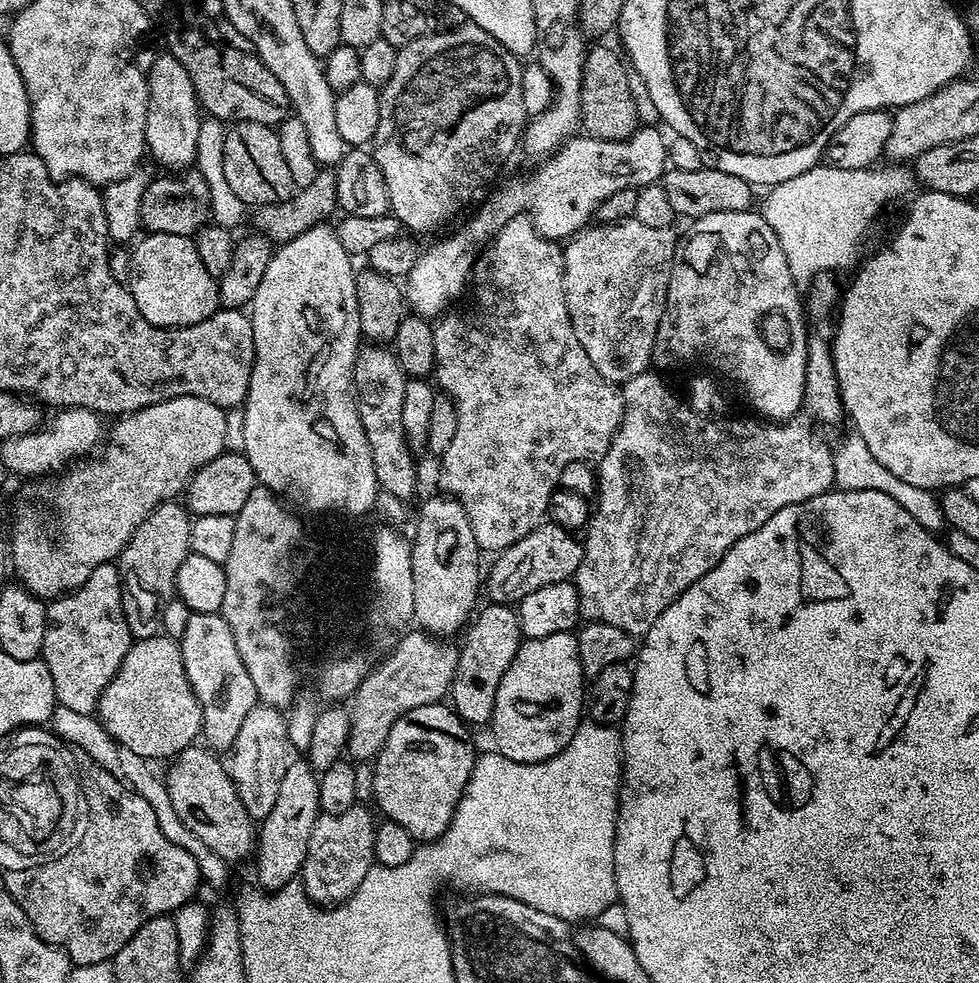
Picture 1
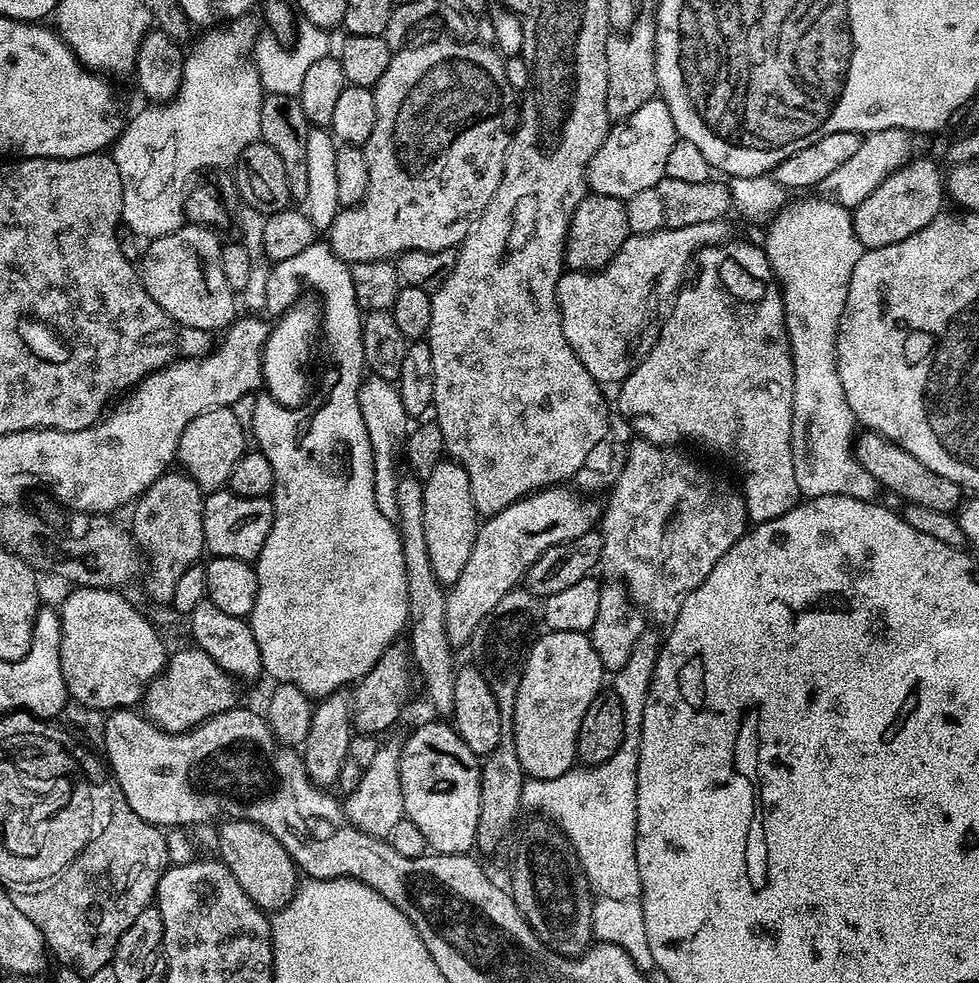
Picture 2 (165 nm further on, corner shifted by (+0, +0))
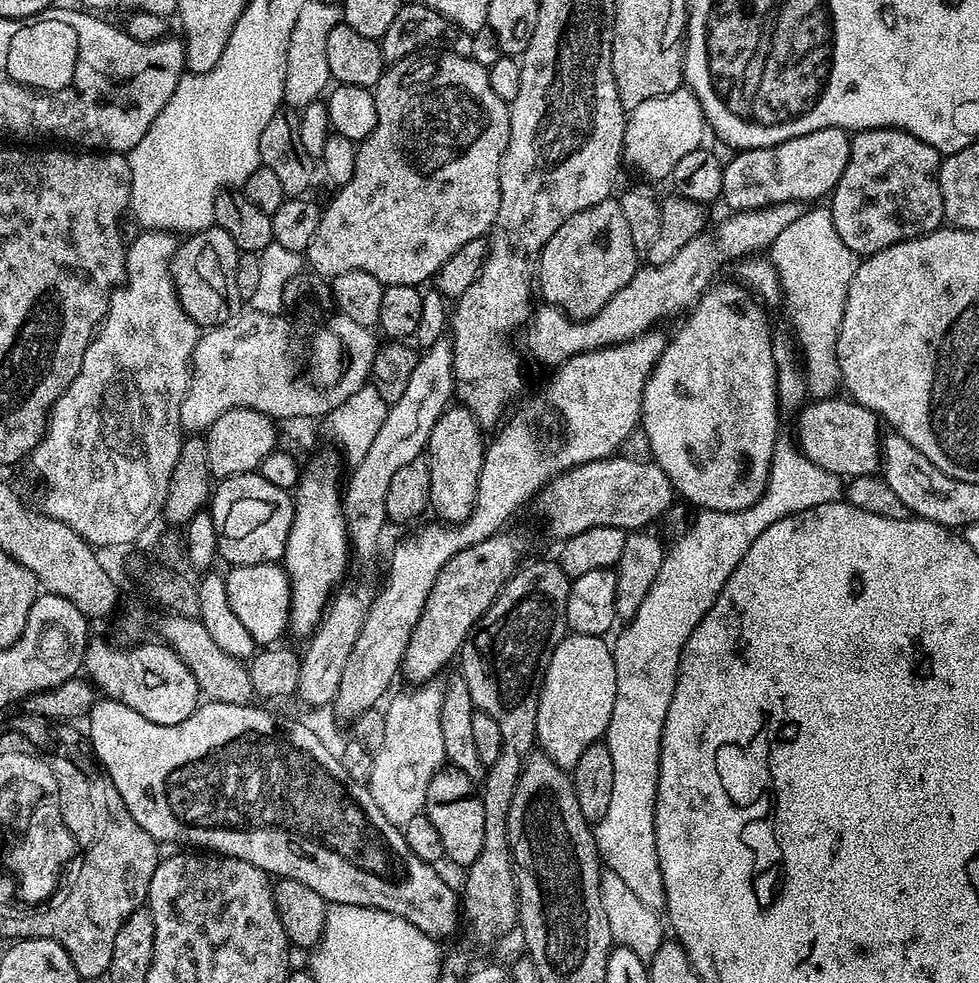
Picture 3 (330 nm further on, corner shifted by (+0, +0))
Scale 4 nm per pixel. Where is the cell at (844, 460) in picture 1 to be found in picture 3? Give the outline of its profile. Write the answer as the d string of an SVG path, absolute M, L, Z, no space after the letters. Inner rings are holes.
M812 206L801 216L794 218L794 222L790 222L790 226L786 226L786 230L778 234L778 238L774 238L770 249L770 259L780 279L782 308L788 311L788 320L792 323L790 332L798 345L799 355L802 357L804 377L808 383L808 395L818 400L835 397L837 395L836 384L838 388L841 383L836 353L838 334L842 326L842 314L846 310L848 284L856 273L858 257L850 250L850 246L846 246L846 242L842 242L838 230L834 230L831 207Z

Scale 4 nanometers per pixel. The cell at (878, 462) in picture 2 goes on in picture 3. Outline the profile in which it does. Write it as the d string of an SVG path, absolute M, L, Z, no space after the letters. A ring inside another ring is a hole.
M851 398L813 399L795 417L800 431L798 447L814 466L841 478L875 476L882 468L882 429L876 413Z

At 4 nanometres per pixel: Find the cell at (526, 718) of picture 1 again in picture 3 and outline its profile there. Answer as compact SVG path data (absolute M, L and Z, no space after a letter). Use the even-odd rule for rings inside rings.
M565 634L554 650L540 687L538 718L536 719L536 744L559 768L571 770L578 758L592 743L607 733L616 697L616 671L609 641L603 636Z

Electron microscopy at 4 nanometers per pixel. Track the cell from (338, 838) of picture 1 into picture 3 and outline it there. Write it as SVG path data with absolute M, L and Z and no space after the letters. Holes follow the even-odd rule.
M429 682L409 687L409 692L400 692L387 701L388 708L384 712L386 734L382 737L382 746L374 752L374 770L370 770L370 782L366 786L370 798L374 798L374 806L386 814L391 824L402 826L410 822L410 818L421 815L426 802L426 790L430 786L435 772L445 767L442 750L442 698L445 685L440 682Z

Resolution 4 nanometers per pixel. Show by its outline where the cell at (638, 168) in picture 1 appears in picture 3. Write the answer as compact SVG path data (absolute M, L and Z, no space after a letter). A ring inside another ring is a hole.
M681 86L670 94L658 98L646 98L642 106L627 113L624 125L624 150L622 160L636 172L641 172L648 180L667 181L674 166L705 143L706 121L698 98L687 86Z

